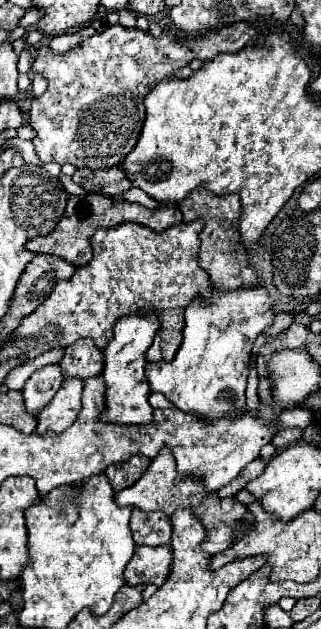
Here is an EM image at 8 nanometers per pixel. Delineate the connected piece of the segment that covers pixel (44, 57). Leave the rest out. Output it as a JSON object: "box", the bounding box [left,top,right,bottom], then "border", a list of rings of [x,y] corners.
{"box":[29,22,255,168],"border":[[[237,22],[233,26],[223,26],[223,30],[213,30],[213,34],[201,34],[201,38],[177,38],[171,26],[163,28],[159,38],[149,32],[141,32],[139,28],[125,28],[121,24],[107,26],[101,34],[87,38],[77,46],[77,50],[69,50],[65,54],[55,54],[47,44],[39,48],[39,54],[33,62],[33,72],[45,76],[49,80],[47,90],[33,98],[31,102],[31,120],[29,124],[37,130],[33,138],[35,150],[43,162],[71,162],[77,168],[109,168],[117,166],[129,150],[137,144],[141,134],[141,126],[145,122],[145,96],[153,86],[169,76],[181,66],[187,66],[191,60],[209,60],[221,52],[237,52],[241,50],[249,38],[255,38],[255,28],[247,22]]]}

